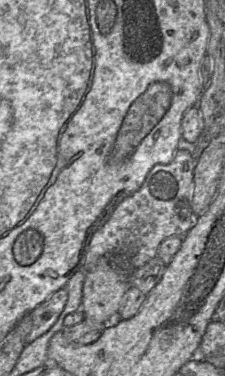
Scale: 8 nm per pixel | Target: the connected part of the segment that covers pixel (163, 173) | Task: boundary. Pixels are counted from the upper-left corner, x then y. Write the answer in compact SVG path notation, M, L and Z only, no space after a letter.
M200 146L179 150L168 164L156 164L135 193L123 199L109 219L91 237L83 264L89 272L99 264L108 264L118 273L131 275L157 256L160 243L170 236L183 237L194 225L192 212L193 172Z

